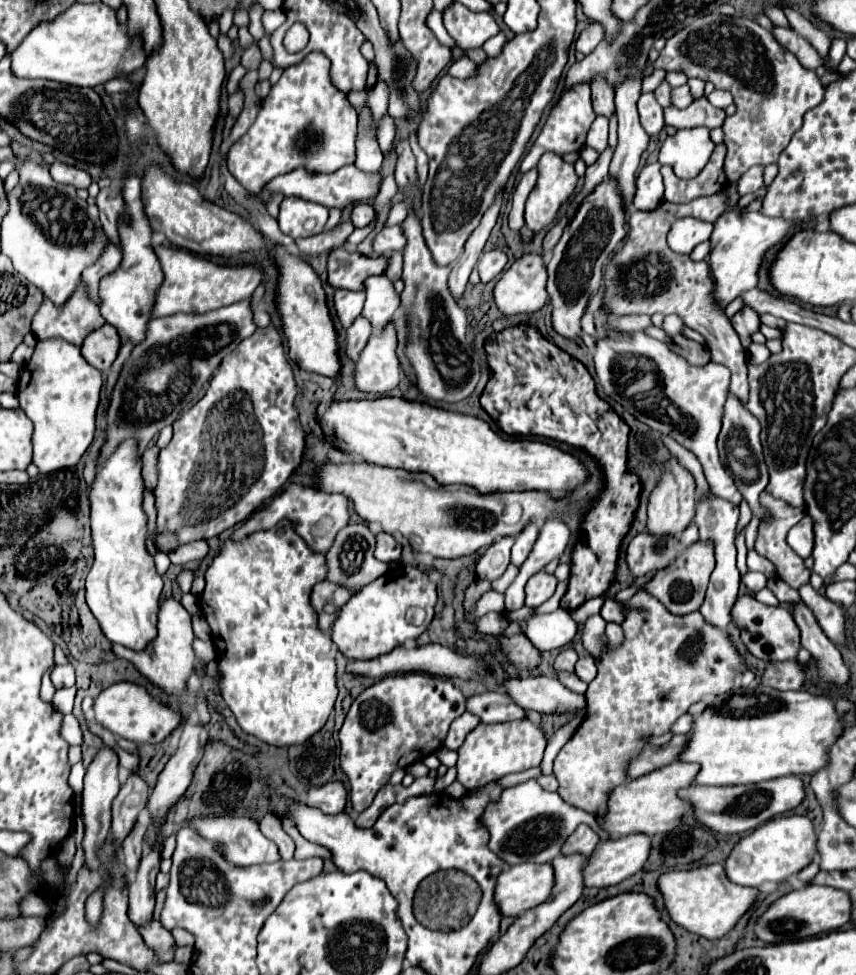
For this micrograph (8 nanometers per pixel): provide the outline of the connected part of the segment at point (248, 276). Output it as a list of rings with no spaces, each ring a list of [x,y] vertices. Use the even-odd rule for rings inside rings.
[[[154,247],[156,257],[162,265],[164,281],[158,287],[152,319],[154,317],[168,317],[176,313],[208,313],[244,299],[250,299],[254,289],[260,285],[262,275],[254,267],[220,267],[206,257],[192,255],[190,251],[176,249],[176,247]]]

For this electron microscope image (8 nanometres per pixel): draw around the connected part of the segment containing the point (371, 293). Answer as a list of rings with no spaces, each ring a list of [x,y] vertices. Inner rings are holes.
[[[386,275],[368,277],[364,281],[364,293],[366,303],[362,309],[362,317],[370,321],[374,333],[382,333],[400,307],[400,293],[396,293],[392,281]]]

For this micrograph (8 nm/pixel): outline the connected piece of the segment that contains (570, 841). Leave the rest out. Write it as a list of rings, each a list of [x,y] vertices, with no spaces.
[[[580,825],[580,827],[566,839],[566,847],[562,847],[562,853],[564,853],[564,855],[570,855],[570,853],[576,853],[576,851],[578,851],[578,853],[588,855],[588,853],[592,853],[592,851],[596,849],[598,841],[600,841],[600,835],[598,835],[592,827]]]

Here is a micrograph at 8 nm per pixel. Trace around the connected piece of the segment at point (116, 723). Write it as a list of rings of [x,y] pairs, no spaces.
[[[116,683],[104,689],[94,701],[94,717],[96,723],[112,731],[114,735],[120,735],[134,743],[160,743],[180,723],[178,711],[162,705],[160,699],[152,697],[144,687],[138,687],[134,683]]]

